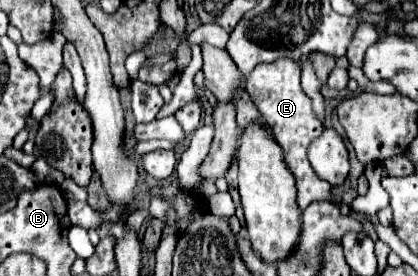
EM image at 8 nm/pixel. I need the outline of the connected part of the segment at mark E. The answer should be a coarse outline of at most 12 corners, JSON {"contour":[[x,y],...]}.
{"contour":[[298,62],[258,64],[248,94],[286,152],[298,206],[330,200],[308,162],[322,134]]}

